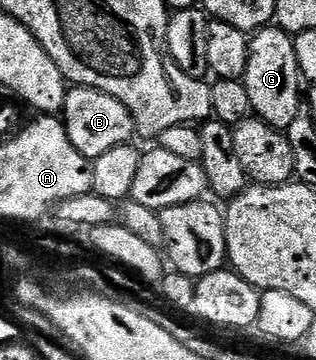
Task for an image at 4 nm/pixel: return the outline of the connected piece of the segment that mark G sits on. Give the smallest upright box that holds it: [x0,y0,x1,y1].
[244,24,300,132]

